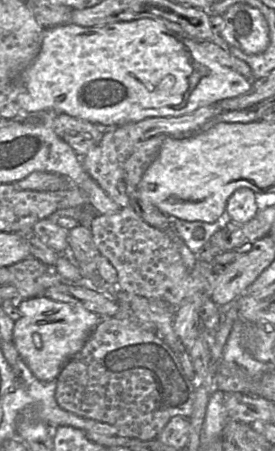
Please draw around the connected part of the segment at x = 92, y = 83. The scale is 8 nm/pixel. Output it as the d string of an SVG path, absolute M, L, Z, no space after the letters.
M151 18L114 22L95 27L84 27L73 23L65 23L46 28L40 53L33 63L24 71L22 81L24 91L18 95L17 101L24 112L55 111L57 113L65 113L73 117L87 120L101 126L120 126L127 123L139 122L149 117L182 116L192 113L200 107L218 105L218 103L225 99L241 96L249 92L252 87L252 80L245 78L230 67L222 65L208 50L205 49L204 46L169 30L162 23Z

